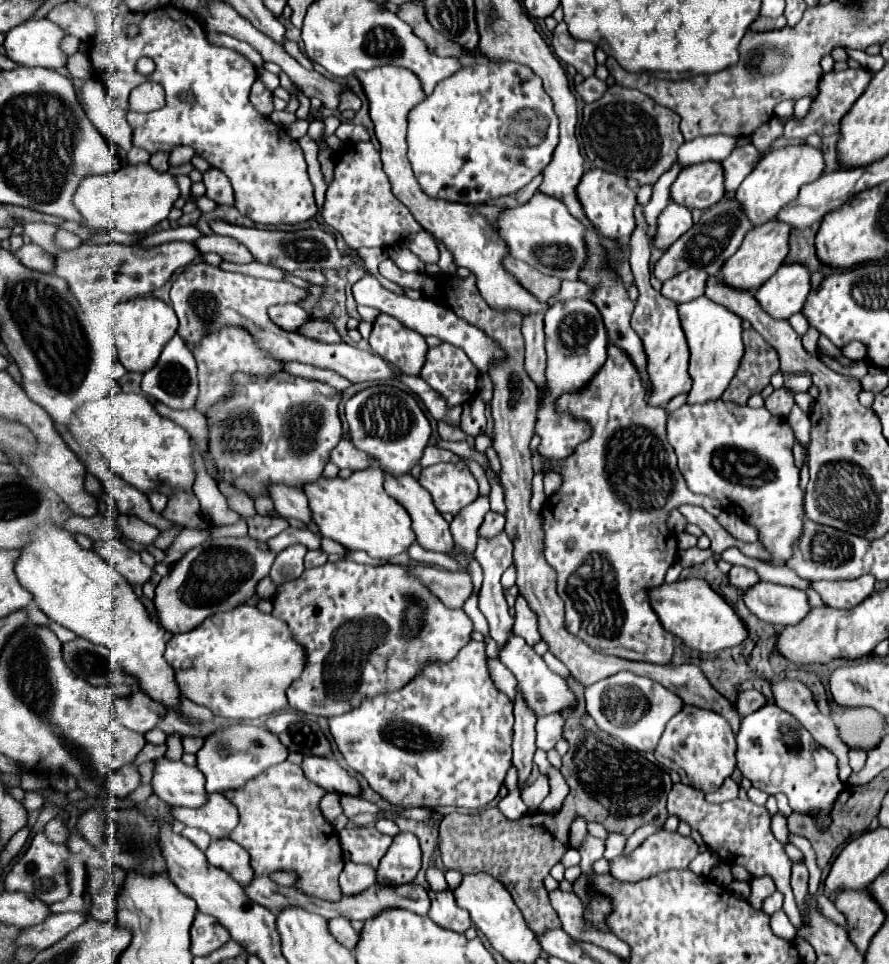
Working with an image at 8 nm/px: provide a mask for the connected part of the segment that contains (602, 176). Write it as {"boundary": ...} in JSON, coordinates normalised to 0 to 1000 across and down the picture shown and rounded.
{"boundary":[[[660,174],[649,193],[649,205],[658,218],[658,224],[672,239],[676,239],[678,245],[687,249],[705,249],[710,245],[714,237],[714,226],[712,226],[714,199],[708,197],[705,185],[690,178],[681,178],[676,174]]]}

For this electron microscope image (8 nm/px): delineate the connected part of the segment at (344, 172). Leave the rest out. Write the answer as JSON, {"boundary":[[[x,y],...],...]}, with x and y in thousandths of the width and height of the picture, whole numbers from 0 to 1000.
{"boundary":[[[417,145],[399,147],[379,160],[375,187],[368,195],[361,224],[363,230],[379,239],[386,245],[388,253],[397,259],[404,259],[408,255],[440,257],[456,251],[456,245],[476,239],[460,216],[442,203],[440,191],[431,178],[426,158],[422,156]]]}

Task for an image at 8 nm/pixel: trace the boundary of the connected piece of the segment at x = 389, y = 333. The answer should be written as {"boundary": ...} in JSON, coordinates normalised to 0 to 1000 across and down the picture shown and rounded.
{"boundary":[[[433,326],[424,328],[424,336],[420,336],[420,344],[415,349],[415,359],[449,386],[467,390],[471,388],[480,367],[480,357],[474,346]]]}

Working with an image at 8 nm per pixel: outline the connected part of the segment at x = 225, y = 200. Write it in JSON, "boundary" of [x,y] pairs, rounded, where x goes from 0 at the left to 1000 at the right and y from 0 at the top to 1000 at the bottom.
{"boundary":[[[235,174],[233,178],[228,178],[228,189],[233,193],[233,205],[242,207],[244,212],[262,214],[262,195],[258,191],[258,185],[246,174]]]}

